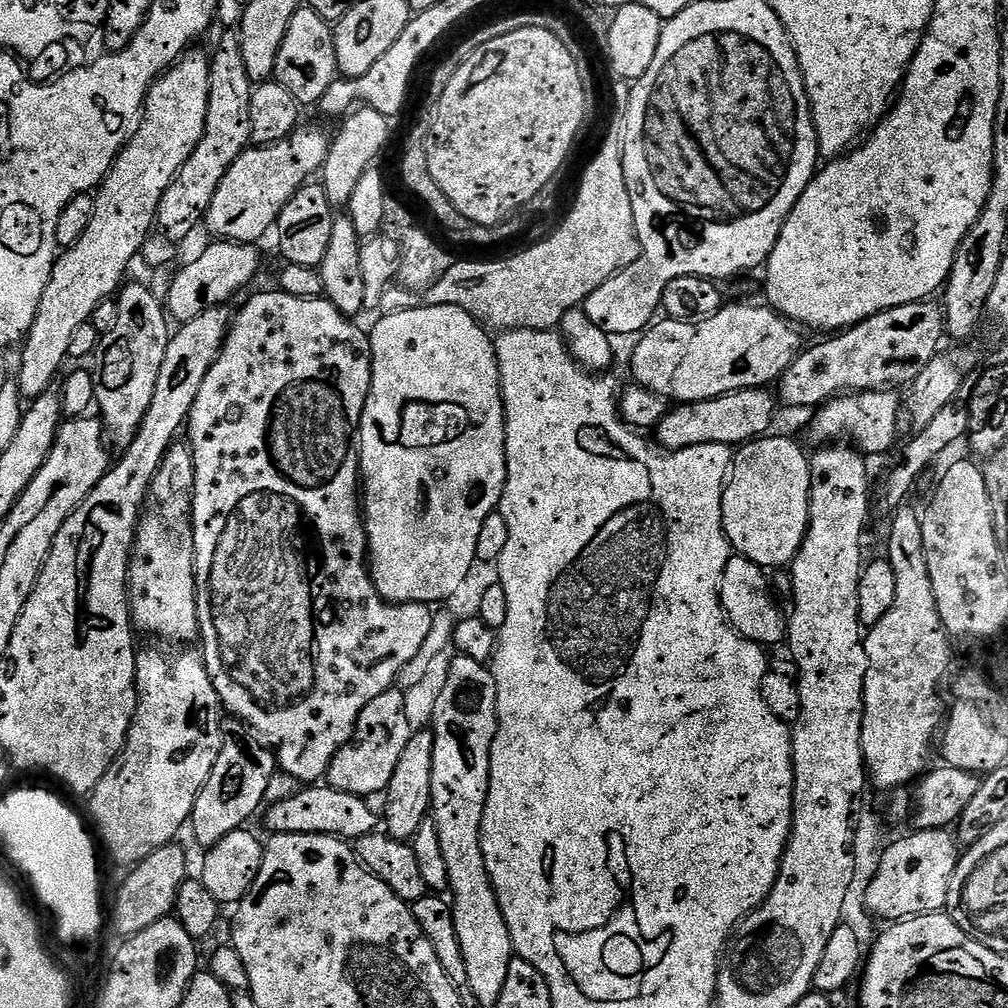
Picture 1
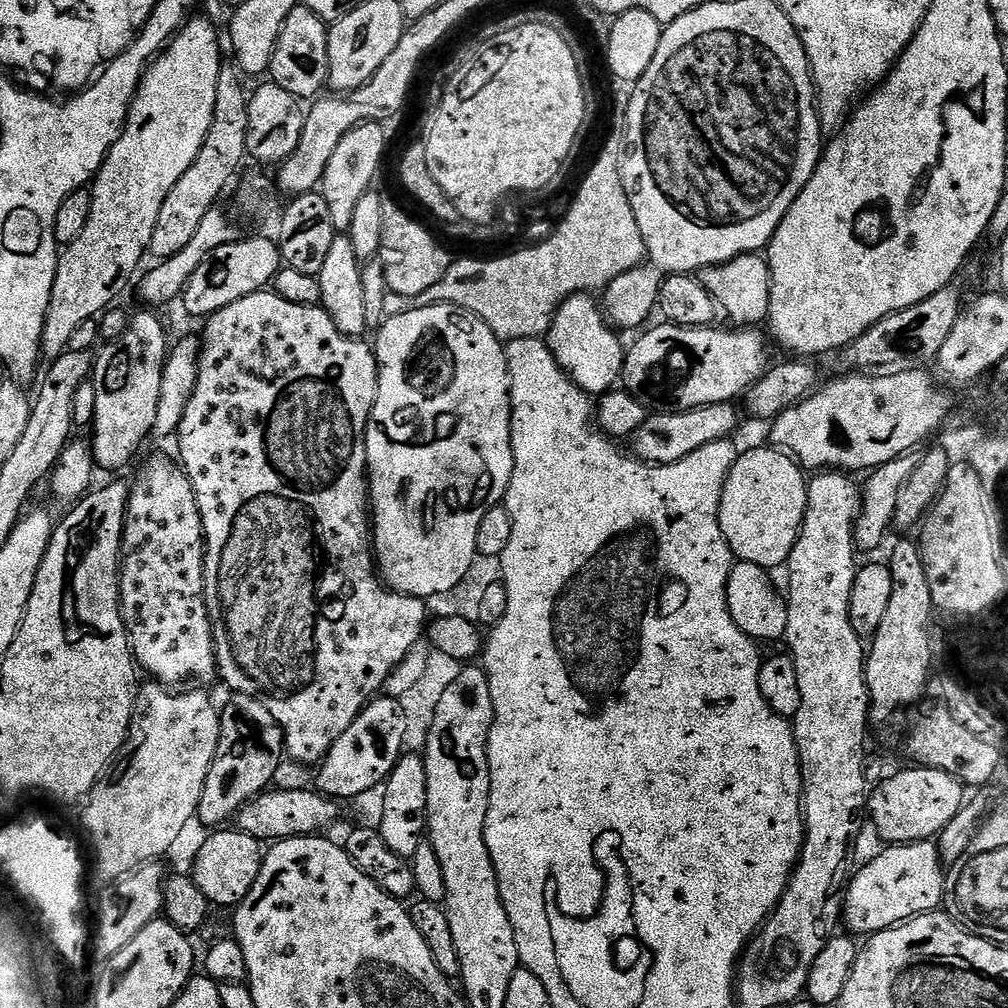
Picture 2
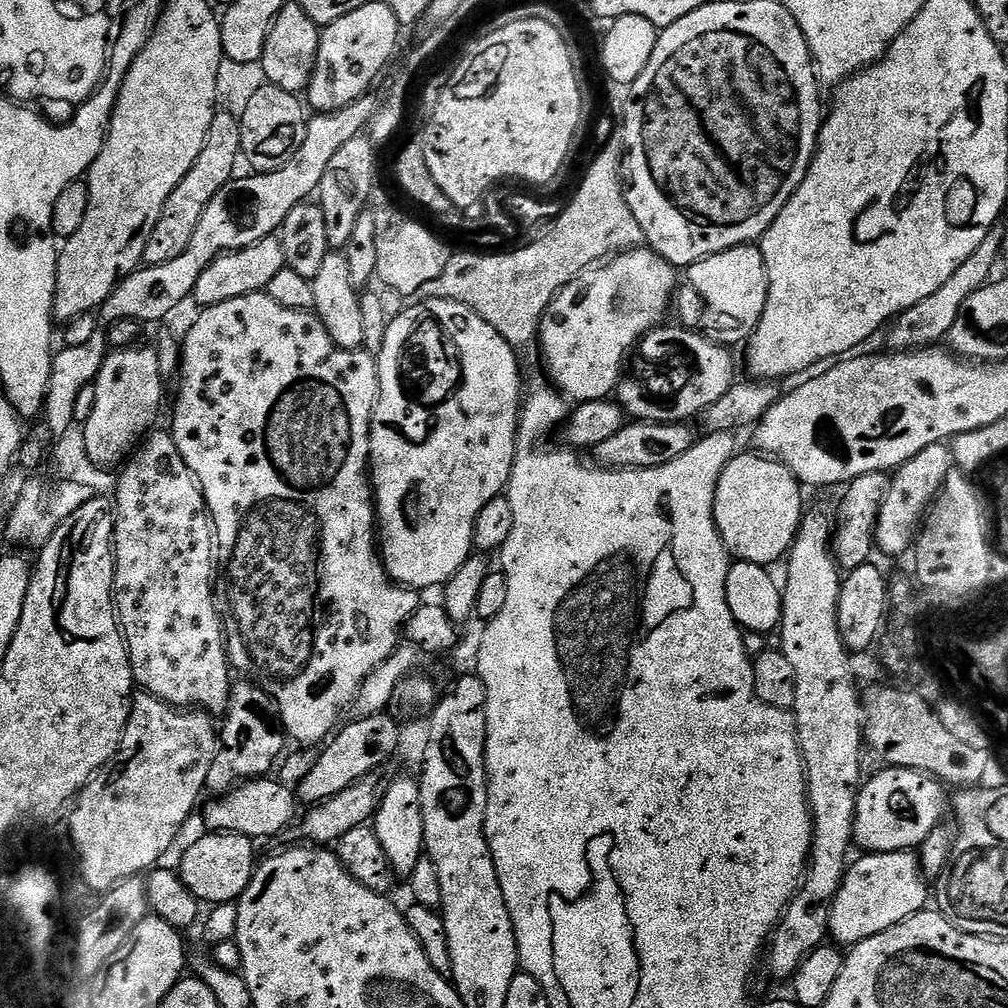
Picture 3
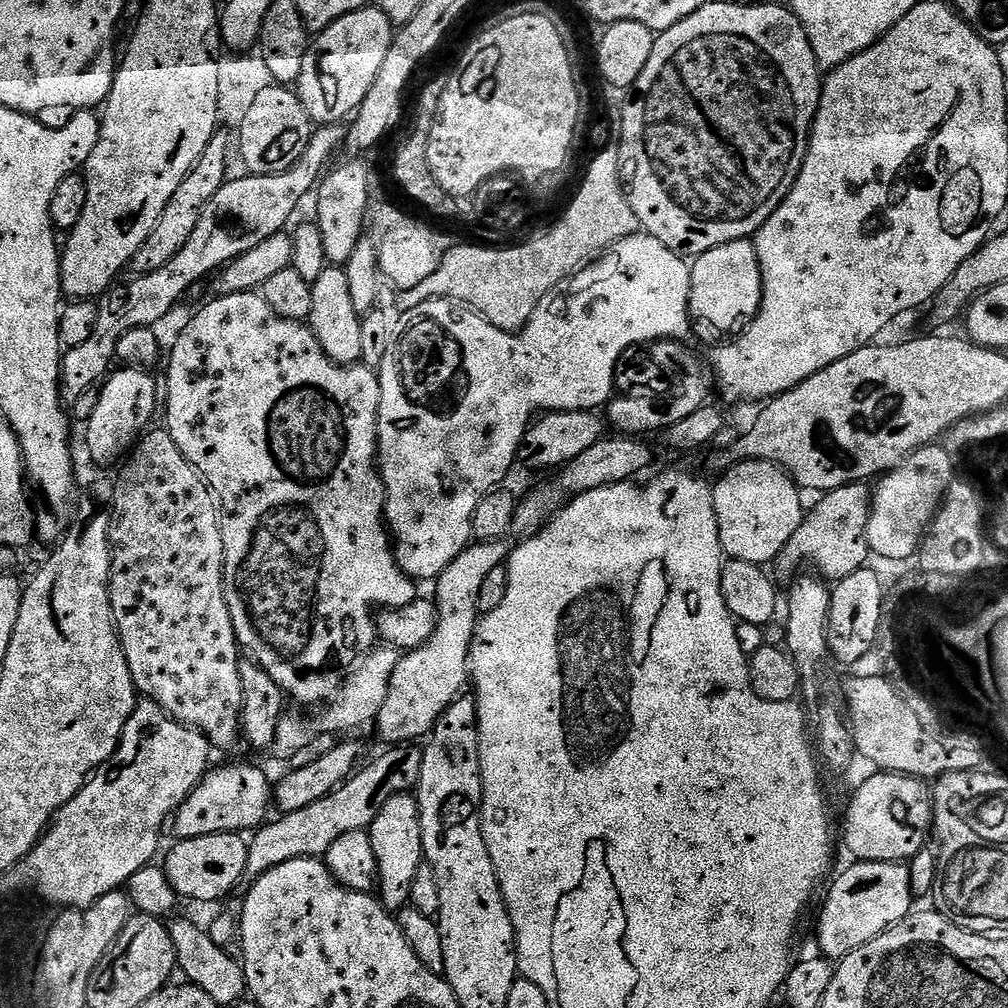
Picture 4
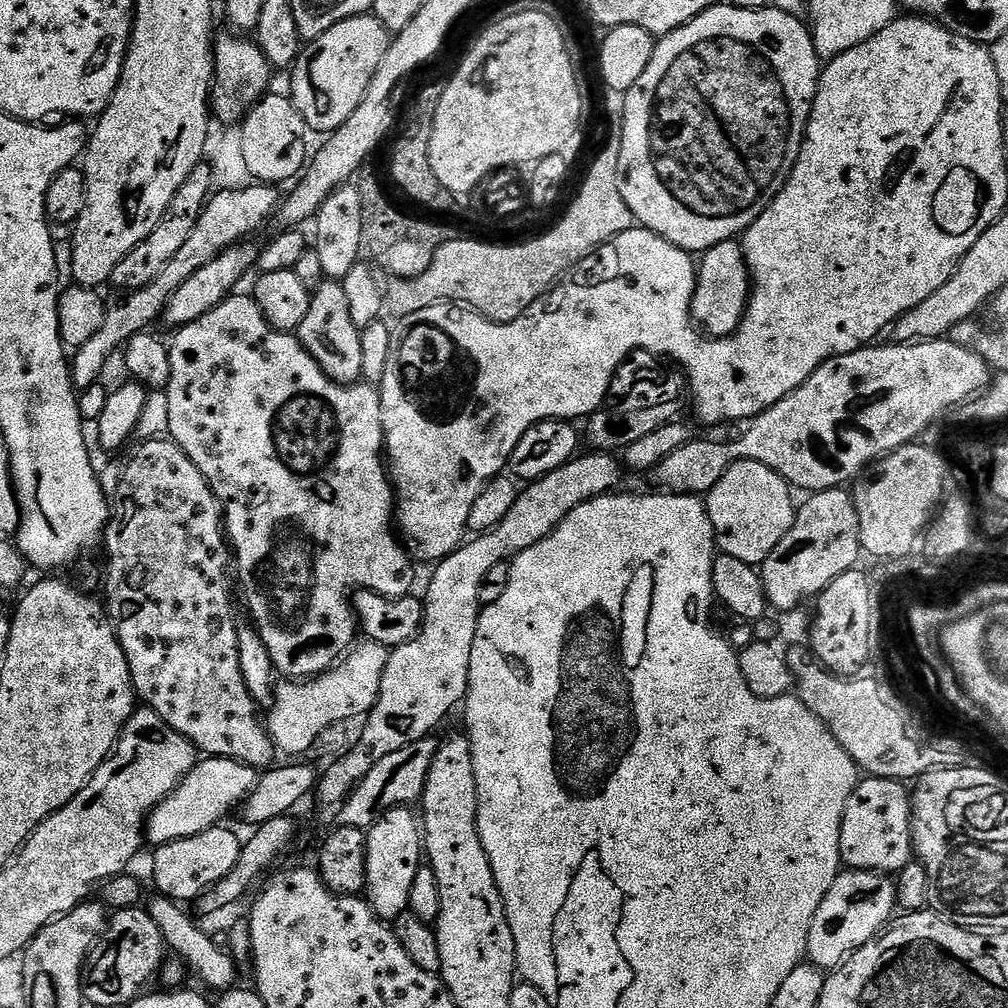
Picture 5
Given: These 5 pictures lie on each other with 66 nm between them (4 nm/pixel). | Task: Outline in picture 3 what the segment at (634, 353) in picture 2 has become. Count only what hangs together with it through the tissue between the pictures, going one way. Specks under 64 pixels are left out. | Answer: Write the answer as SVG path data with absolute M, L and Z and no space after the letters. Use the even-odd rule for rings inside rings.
M680 326L664 327L653 328L647 336L639 341L639 355L641 357L656 356L656 352L665 352L665 350L670 350L674 346L689 344L692 347L692 356L696 360L696 377L692 379L692 384L688 384L688 388L684 388L684 392L680 395L680 400L676 400L676 404L656 404L656 400L652 400L652 396L648 396L644 392L644 386L642 386L639 378L621 379L616 385L615 395L618 397L620 407L633 421L649 420L655 424L692 422L708 407L718 402L732 385L737 383L736 360L722 345L715 344L712 340L703 340L699 336L701 334L699 331L688 331Z

